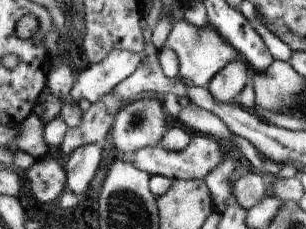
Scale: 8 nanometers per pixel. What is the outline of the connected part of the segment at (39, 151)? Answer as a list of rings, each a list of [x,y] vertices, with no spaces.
[[[34,111],[34,115],[20,125],[20,135],[16,139],[18,149],[32,155],[34,159],[46,159],[50,153],[50,147],[46,145],[44,129],[48,129],[48,125],[44,125],[42,117]]]

